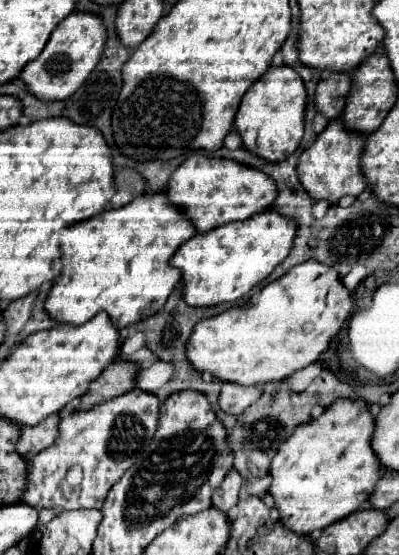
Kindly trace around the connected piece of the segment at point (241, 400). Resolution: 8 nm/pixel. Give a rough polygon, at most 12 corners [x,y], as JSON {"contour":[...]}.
{"contour":[[225,382],[219,408],[241,414],[261,396],[259,386]]}

